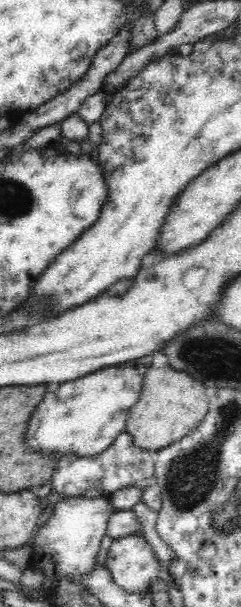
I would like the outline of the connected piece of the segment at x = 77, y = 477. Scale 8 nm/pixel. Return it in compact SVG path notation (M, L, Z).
M122 432L114 438L110 447L94 457L65 455L60 461L50 480L51 487L66 498L85 496L89 490L98 490L104 497L122 490L126 486L137 486L143 492L142 501L154 512L161 508L161 488L155 478L156 462L154 455L134 445L132 436Z

